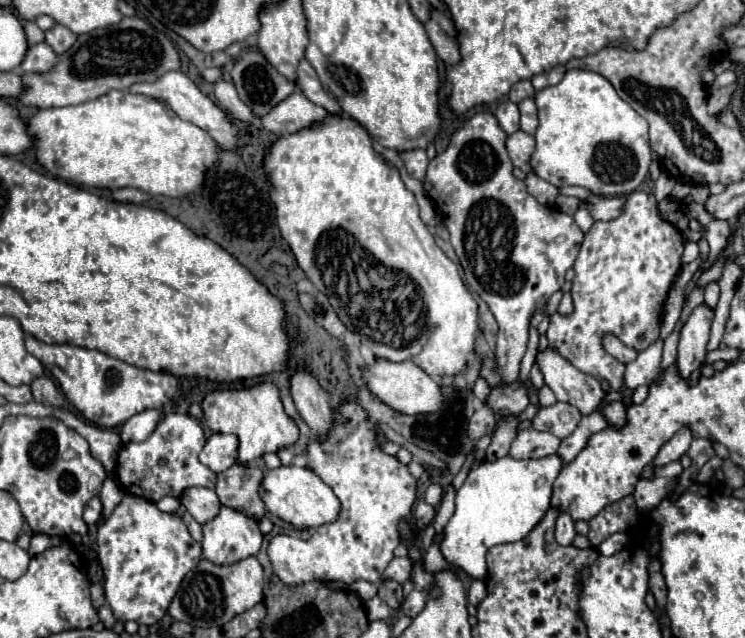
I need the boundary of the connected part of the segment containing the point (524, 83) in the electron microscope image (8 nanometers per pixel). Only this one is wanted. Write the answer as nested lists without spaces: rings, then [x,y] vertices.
[[[521,80],[521,82],[515,82],[515,84],[513,84],[513,90],[509,92],[509,100],[521,102],[523,98],[533,96],[533,94],[535,94],[535,90],[533,90],[533,86],[531,86],[531,80]]]

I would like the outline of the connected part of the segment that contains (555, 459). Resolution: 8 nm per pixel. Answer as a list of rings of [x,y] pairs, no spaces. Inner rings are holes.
[[[559,454],[537,460],[515,460],[505,456],[497,462],[481,462],[481,466],[471,470],[465,484],[457,490],[455,512],[443,530],[439,546],[445,560],[465,570],[471,578],[485,580],[487,550],[495,544],[523,540],[537,526],[549,508],[553,482],[561,468],[563,460]]]

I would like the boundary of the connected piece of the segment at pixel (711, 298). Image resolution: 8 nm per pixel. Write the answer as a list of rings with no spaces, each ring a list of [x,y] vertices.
[[[713,282],[713,284],[709,284],[705,288],[705,300],[703,300],[703,304],[709,306],[709,308],[715,308],[717,300],[719,300],[719,286],[717,286],[717,282]]]

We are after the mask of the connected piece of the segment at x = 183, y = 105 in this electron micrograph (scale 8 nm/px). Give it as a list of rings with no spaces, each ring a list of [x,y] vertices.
[[[167,72],[161,78],[157,78],[157,82],[137,82],[133,86],[129,86],[129,92],[133,94],[143,94],[149,98],[157,98],[163,100],[171,106],[171,110],[181,118],[181,120],[189,120],[195,126],[199,126],[201,130],[205,130],[221,148],[229,148],[235,150],[237,148],[237,128],[233,126],[233,122],[229,120],[227,112],[221,110],[215,102],[211,102],[183,72]]]

